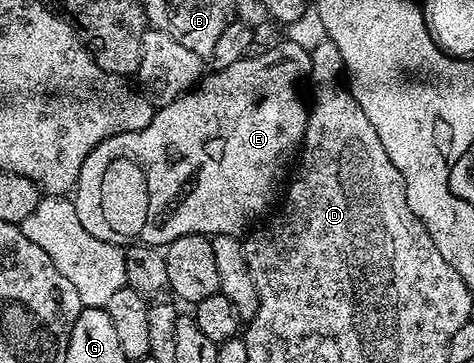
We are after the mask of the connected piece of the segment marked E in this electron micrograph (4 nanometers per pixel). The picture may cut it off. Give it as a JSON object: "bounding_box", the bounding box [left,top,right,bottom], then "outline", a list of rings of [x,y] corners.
{"bounding_box":[74,38,312,246],"outline":[[[284,38],[281,39],[281,44],[276,44],[273,48],[272,45],[265,47],[262,54],[247,55],[243,60],[234,62],[234,66],[226,66],[211,74],[205,75],[193,91],[183,92],[169,104],[159,105],[153,111],[150,126],[137,132],[123,132],[102,141],[88,155],[86,162],[82,162],[80,177],[74,189],[74,203],[78,222],[82,222],[82,226],[86,226],[86,230],[90,230],[90,234],[94,234],[94,238],[113,242],[128,240],[127,242],[167,246],[183,236],[206,236],[209,238],[236,236],[240,234],[240,231],[243,233],[249,227],[247,224],[251,220],[259,221],[269,211],[268,203],[271,202],[272,195],[276,192],[276,179],[280,176],[280,168],[286,167],[288,163],[290,163],[289,165],[293,163],[294,157],[299,153],[304,143],[304,131],[308,125],[308,104],[305,97],[304,100],[300,97],[300,83],[303,80],[307,81],[312,75],[312,53]]]}

